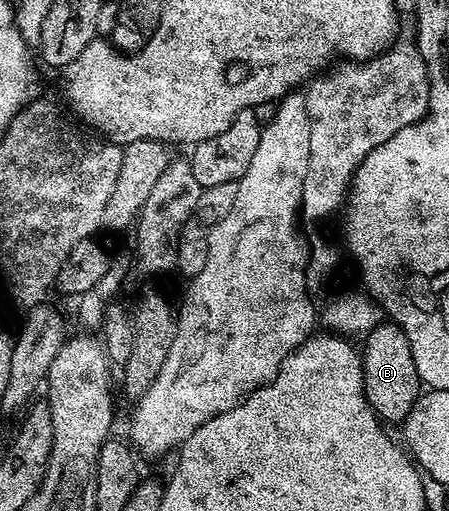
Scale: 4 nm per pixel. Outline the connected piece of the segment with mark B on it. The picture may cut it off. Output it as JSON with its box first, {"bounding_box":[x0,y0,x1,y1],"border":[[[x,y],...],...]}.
{"bounding_box":[361,321,420,424],"border":[[[383,321],[365,336],[366,348],[361,348],[362,372],[366,399],[379,420],[387,424],[401,424],[408,417],[412,405],[420,394],[420,380],[416,373],[416,361],[412,361],[412,349],[408,337],[393,321]]]}

